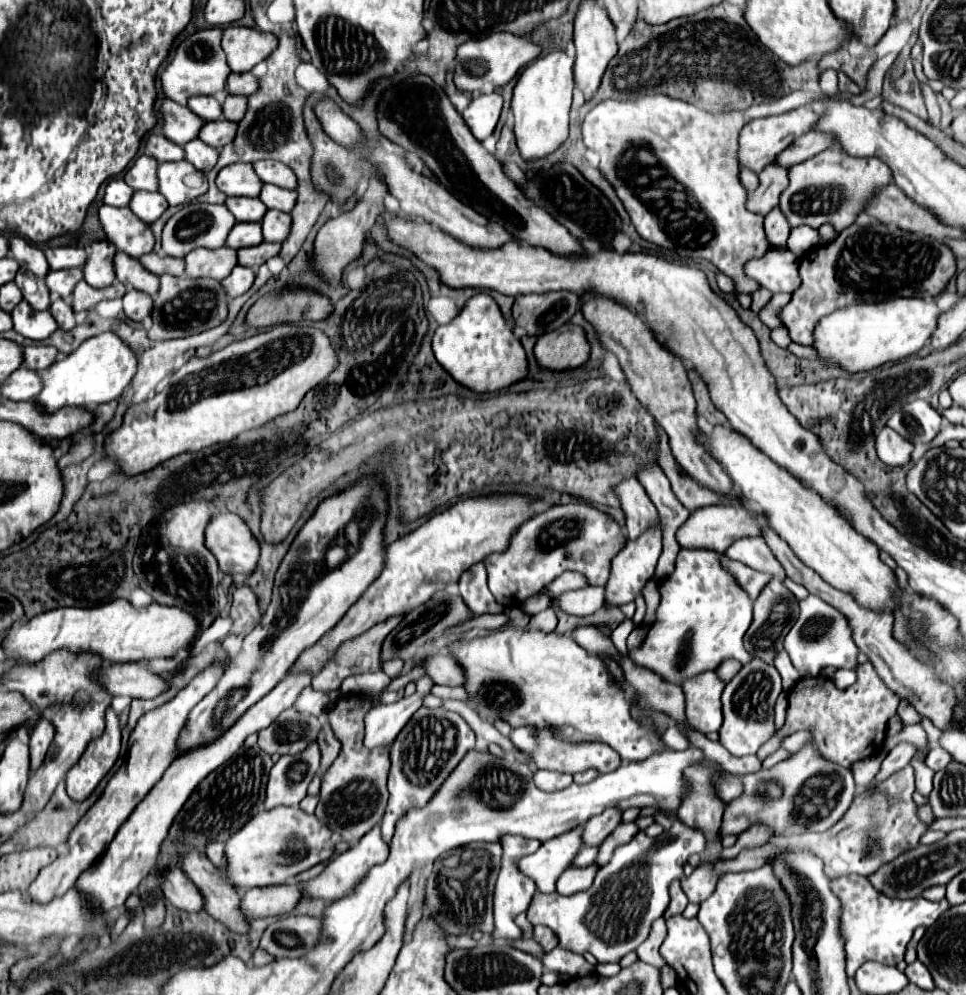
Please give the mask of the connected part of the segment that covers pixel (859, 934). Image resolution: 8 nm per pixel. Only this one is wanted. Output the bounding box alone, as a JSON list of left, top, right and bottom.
[831,877,949,977]

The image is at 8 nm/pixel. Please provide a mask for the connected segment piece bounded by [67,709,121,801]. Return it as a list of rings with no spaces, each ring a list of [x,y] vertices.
[[[107,709],[105,731],[95,737],[83,751],[81,759],[67,773],[67,793],[77,801],[89,797],[97,783],[109,773],[119,757],[121,727],[113,709]]]

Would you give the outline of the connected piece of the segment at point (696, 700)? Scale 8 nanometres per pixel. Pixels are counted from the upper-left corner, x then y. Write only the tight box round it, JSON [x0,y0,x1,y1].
[675,671,725,737]

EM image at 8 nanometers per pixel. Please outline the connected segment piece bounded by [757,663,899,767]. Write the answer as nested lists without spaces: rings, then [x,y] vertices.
[[[863,663],[857,667],[856,673],[857,681],[847,689],[837,689],[835,683],[827,677],[799,679],[789,693],[789,707],[783,729],[775,737],[771,737],[757,751],[757,755],[765,759],[767,755],[779,749],[783,737],[799,729],[811,729],[821,753],[829,757],[829,761],[845,767],[851,767],[855,761],[879,753],[883,749],[887,721],[895,715],[899,697],[889,687],[885,687],[881,677],[875,673],[873,665]]]

